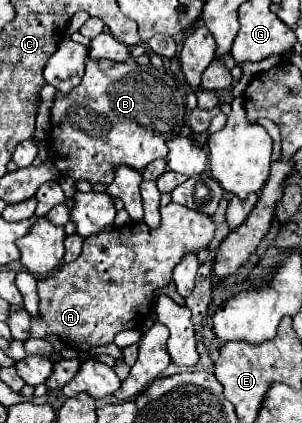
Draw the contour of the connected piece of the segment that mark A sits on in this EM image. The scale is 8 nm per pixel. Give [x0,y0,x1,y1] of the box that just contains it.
[32,203,216,352]

